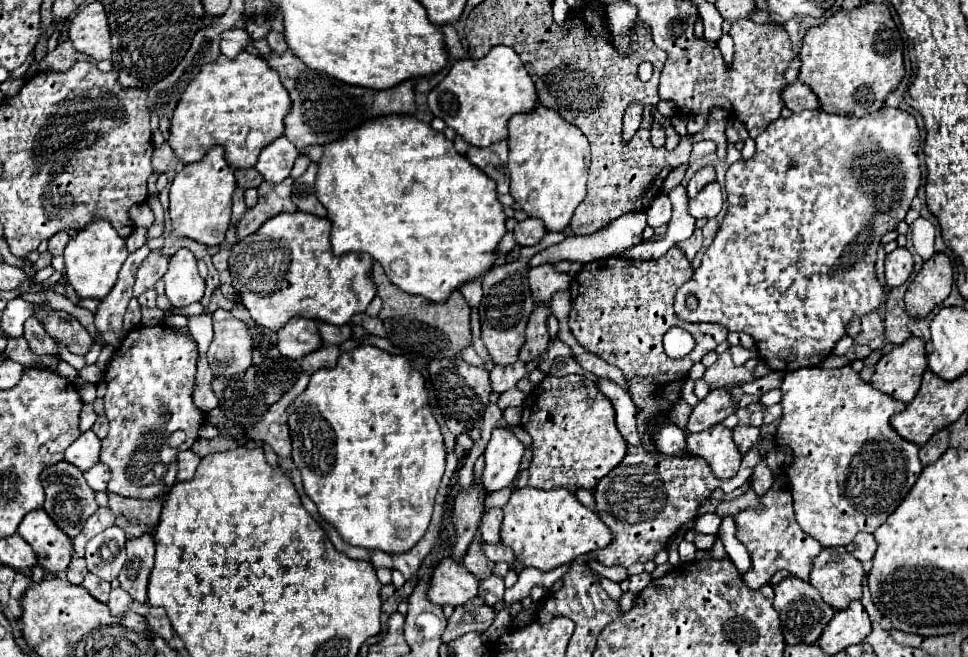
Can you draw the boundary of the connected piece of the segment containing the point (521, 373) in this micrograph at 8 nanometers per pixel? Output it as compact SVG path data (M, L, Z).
M535 358L527 364L515 362L515 364L509 364L509 366L495 366L489 373L493 392L503 394L505 390L513 388L515 382L519 382L521 378L527 378L531 374L531 370L539 368L541 360L543 358Z

